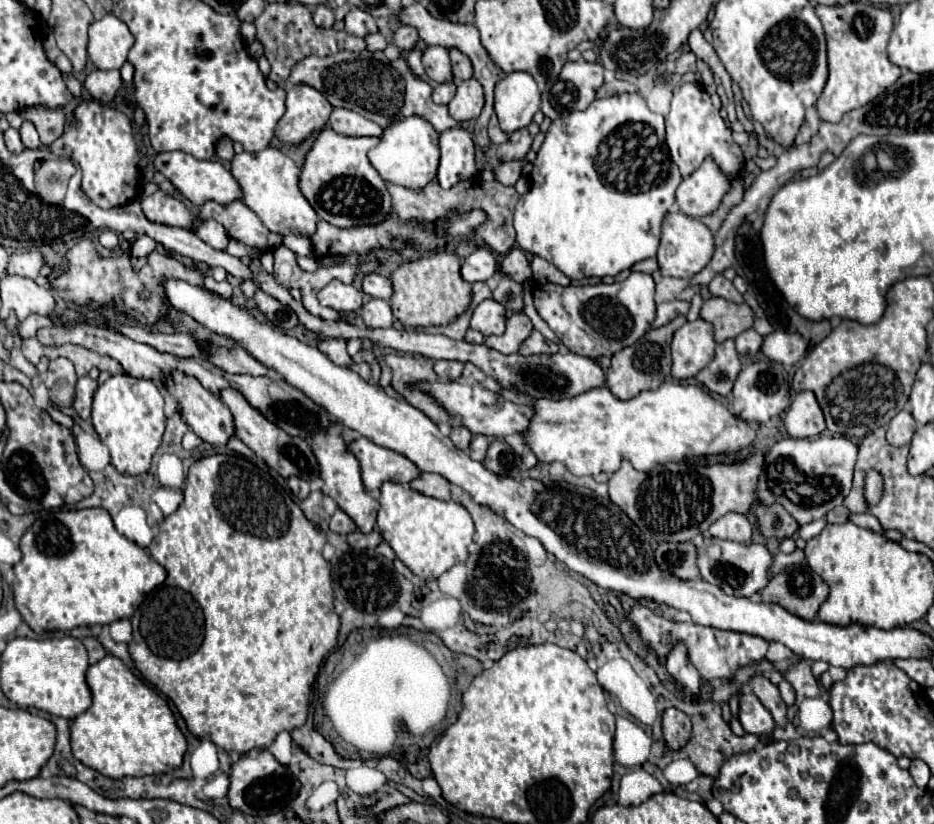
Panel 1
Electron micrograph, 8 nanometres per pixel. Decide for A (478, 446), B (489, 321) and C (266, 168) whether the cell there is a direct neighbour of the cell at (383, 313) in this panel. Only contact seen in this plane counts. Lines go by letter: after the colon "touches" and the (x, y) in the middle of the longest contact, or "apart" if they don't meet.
A: apart
B: apart
C: apart

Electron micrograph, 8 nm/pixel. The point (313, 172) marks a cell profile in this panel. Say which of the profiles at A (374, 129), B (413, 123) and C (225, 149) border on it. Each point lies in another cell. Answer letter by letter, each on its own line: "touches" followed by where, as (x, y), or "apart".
A: touches (350, 135)
B: touches (373, 165)
C: apart

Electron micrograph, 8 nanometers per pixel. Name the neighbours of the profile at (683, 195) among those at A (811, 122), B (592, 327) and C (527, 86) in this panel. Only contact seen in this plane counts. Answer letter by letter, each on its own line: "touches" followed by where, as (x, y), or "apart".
A: apart
B: apart
C: apart

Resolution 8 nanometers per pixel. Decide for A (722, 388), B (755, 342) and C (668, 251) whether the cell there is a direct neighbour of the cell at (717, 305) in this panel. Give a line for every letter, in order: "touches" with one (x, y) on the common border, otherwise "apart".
A: touches (724, 340)
B: touches (743, 331)
C: apart

